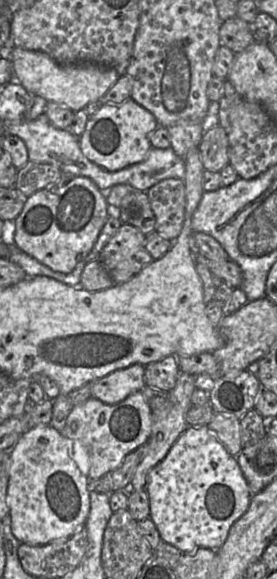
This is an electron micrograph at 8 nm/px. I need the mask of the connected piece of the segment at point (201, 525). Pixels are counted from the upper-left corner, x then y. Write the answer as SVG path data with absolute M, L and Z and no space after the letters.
M188 426L166 457L149 473L146 492L149 497L150 519L161 540L183 554L198 548L218 550L225 543L231 526L247 511L252 493L236 457L215 437L208 426Z

